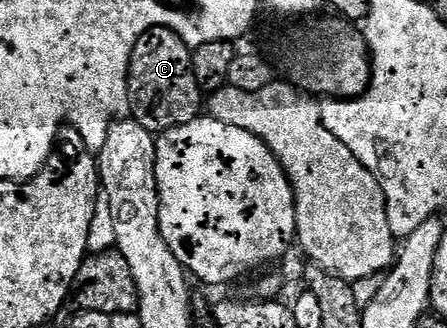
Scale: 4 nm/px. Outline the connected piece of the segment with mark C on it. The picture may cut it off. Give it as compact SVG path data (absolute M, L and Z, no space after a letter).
M159 25L140 35L132 51L126 92L128 113L152 134L161 135L172 127L194 121L203 112L204 94L196 83L196 75L192 75L191 52L179 33Z

